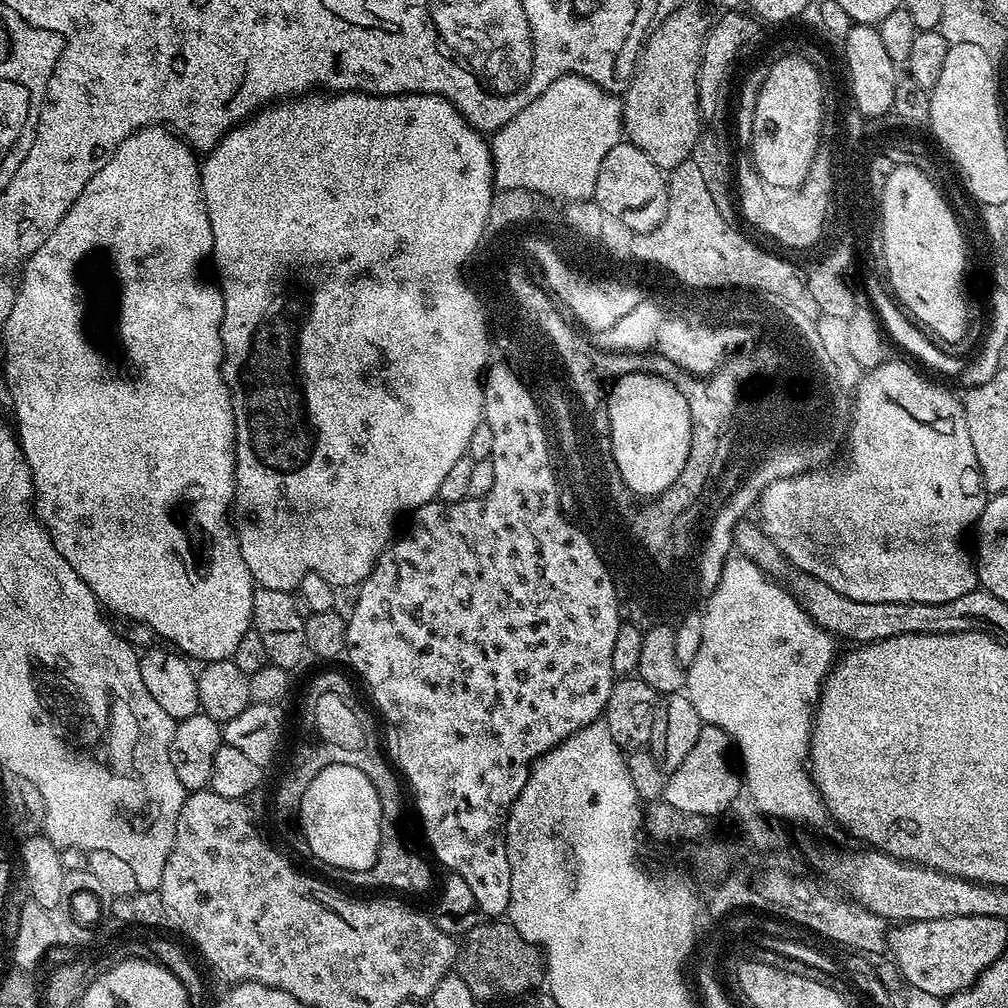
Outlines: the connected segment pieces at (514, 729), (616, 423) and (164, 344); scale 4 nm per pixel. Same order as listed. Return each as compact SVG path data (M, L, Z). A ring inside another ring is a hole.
M504 362L504 363L505 363L505 364L496 364L496 363L493 363L493 364L492 364L492 365L491 365L491 367L489 367L489 368L488 368L488 369L487 369L487 371L485 371L485 374L484 374L484 379L483 379L483 381L482 381L482 383L483 383L483 385L484 385L484 415L483 415L483 417L482 417L482 420L483 420L483 423L484 423L484 424L485 424L485 425L487 425L487 427L489 427L489 428L492 428L492 429L493 429L493 430L494 430L494 436L493 436L493 437L492 437L492 438L491 438L491 440L490 440L490 446L492 446L492 452L490 452L490 456L491 456L491 459L493 459L493 460L495 460L495 462L496 462L496 469L495 469L495 470L494 470L494 486L490 486L490 490L489 490L489 491L488 491L488 493L486 493L486 495L485 495L485 496L478 496L478 497L475 497L475 498L469 498L469 499L466 499L466 500L459 500L459 501L458 501L458 503L456 503L456 504L449 504L449 505L447 505L447 504L445 504L445 503L443 503L443 502L429 502L429 503L427 503L427 504L423 504L423 505L422 505L422 507L421 507L421 508L417 508L417 509L415 509L415 511L413 511L413 512L412 512L412 513L411 513L411 516L410 516L410 519L412 519L412 525L410 525L410 526L409 526L409 528L408 528L408 533L406 533L406 534L405 534L405 536L404 536L404 537L402 537L402 538L401 538L401 540L400 540L400 541L398 541L398 540L399 540L399 539L397 539L397 540L396 540L396 541L395 541L395 542L392 542L392 543L389 543L389 545L388 545L388 547L387 547L387 548L385 548L385 549L384 549L384 551L383 551L383 552L381 552L381 554L380 554L380 557L378 557L378 559L376 559L376 565L374 565L374 566L373 566L373 567L372 567L372 573L371 573L371 574L369 574L369 576L367 576L367 578L365 578L365 580L364 580L364 583L363 583L363 584L361 584L361 585L359 585L359 588L358 588L358 591L357 591L357 592L360 592L360 593L358 593L358 594L357 594L357 596L356 596L356 605L354 605L354 606L353 606L353 608L352 608L352 613L350 613L350 614L349 614L349 613L347 613L347 616L346 616L346 619L347 619L347 621L348 621L348 629L347 629L347 630L346 630L346 642L345 642L345 643L344 643L344 647L345 647L345 649L346 649L346 660L349 660L349 662L350 662L350 663L352 663L352 664L353 664L353 666L354 666L354 667L356 667L356 672L357 672L357 674L358 674L358 675L360 675L360 676L361 676L361 678L362 678L362 679L364 679L364 684L365 684L365 686L366 686L366 687L368 687L368 692L369 692L369 694L370 694L370 695L372 695L372 700L373 700L373 702L374 702L374 703L376 703L376 704L377 704L377 706L378 706L378 707L380 707L380 712L381 712L381 714L382 714L382 715L384 715L384 716L385 716L385 718L386 718L386 719L388 719L388 720L389 720L389 722L390 722L390 723L392 723L392 724L393 724L393 726L394 726L394 727L396 727L396 760L397 760L397 761L396 761L396 760L395 760L395 763L396 763L396 764L397 764L397 765L398 765L398 768L399 768L399 764L398 764L398 763L400 763L400 768L401 768L401 769L400 769L400 768L399 768L399 771L400 771L400 772L401 772L401 773L402 773L402 776L403 776L403 772L402 772L402 771L404 771L404 776L405 776L405 777L404 777L404 776L403 776L403 779L404 779L404 780L405 780L405 781L406 781L406 784L407 784L407 780L406 780L406 779L408 779L408 784L409 784L409 786L410 786L410 787L412 787L412 792L413 792L413 794L414 794L414 795L416 795L416 808L417 808L417 810L418 810L418 811L420 811L420 820L421 820L421 822L422 822L422 823L424 823L424 836L425 836L425 838L426 838L426 839L428 839L428 844L429 844L429 846L430 846L430 847L432 847L432 852L433 852L433 854L434 854L434 855L436 855L436 856L437 856L437 858L438 858L438 859L440 859L440 860L441 860L441 862L442 862L442 863L444 863L444 864L445 864L445 865L444 865L444 866L443 866L443 867L444 867L444 868L445 868L445 869L447 869L447 871L449 871L449 872L456 872L456 873L457 873L457 874L458 874L458 875L459 875L459 876L461 876L461 878L462 878L462 879L464 879L464 880L465 880L465 881L466 881L466 883L468 883L468 885L469 885L469 886L470 886L470 891L472 891L472 892L473 892L473 893L474 893L474 902L475 902L475 903L476 903L476 906L477 906L477 909L479 909L479 911L480 911L480 912L481 912L481 913L483 913L483 915L484 915L484 912L485 912L485 914L486 914L486 915L488 915L488 916L485 916L485 917L488 917L488 918L500 918L500 917L503 917L503 916L504 916L504 915L505 915L505 913L507 913L507 911L508 911L508 907L509 907L509 906L510 906L510 862L509 862L509 861L508 861L508 851L507 851L507 850L506 850L506 846L505 846L505 845L504 845L504 826L505 826L505 824L507 824L507 823L508 823L508 812L509 812L509 810L510 810L510 809L512 809L512 804L513 804L513 802L515 802L515 800L516 800L516 799L517 799L517 798L518 798L518 794L519 794L519 793L520 793L520 791L521 791L521 790L522 790L522 786L526 786L526 778L527 778L527 777L528 777L528 776L529 776L529 774L531 774L531 772L532 772L532 765L533 765L533 764L535 764L535 763L536 763L536 761L537 761L537 760L539 760L539 759L540 759L540 757L542 757L542 756L544 756L544 755L546 755L546 753L548 753L548 752L549 752L549 750L550 750L550 749L551 749L551 748L557 748L557 746L558 746L558 745L559 745L559 744L560 744L560 743L561 743L561 742L562 742L562 741L563 741L563 740L565 740L565 738L567 738L567 736L573 736L573 735L574 735L574 733L575 733L575 732L577 732L577 731L578 731L578 730L582 730L582 729L583 729L583 728L585 728L585 727L586 727L586 725L588 725L588 724L595 724L595 723L597 723L597 721L599 721L599 720L600 720L600 719L601 719L601 717L603 717L603 714L604 714L604 707L605 707L605 706L606 706L606 702L607 702L607 701L608 701L608 699L609 699L609 698L610 698L610 690L611 690L611 689L612 689L612 685L613 685L613 683L614 683L614 673L613 673L613 670L612 670L612 663L611 663L611 662L610 662L610 654L614 654L614 638L618 638L618 630L619 630L619 629L620 629L620 626L621 626L621 623L622 623L622 613L621 613L621 608L620 608L620 603L619 603L619 601L618 601L618 600L617 600L617 593L616 593L616 582L615 582L615 580L614 580L614 579L613 579L613 574L612 574L612 572L611 572L611 571L610 571L610 569L609 569L609 566L608 566L608 564L606 564L606 563L605 563L605 559L604 559L604 557L603 557L603 556L602 556L602 555L601 555L601 554L600 554L600 552L598 552L598 551L597 551L597 547L596 547L596 545L595 545L595 544L594 544L594 543L593 543L593 538L592 538L592 536L590 536L590 535L589 535L589 533L588 533L588 532L587 532L587 531L585 531L585 529L584 529L584 528L583 528L583 527L581 527L581 525L580 525L580 524L579 524L579 523L576 523L576 522L573 522L573 521L572 521L572 520L571 520L571 519L569 519L569 517L568 517L568 516L567 516L567 515L564 515L564 513L562 513L562 512L561 512L561 511L557 511L557 507L556 507L556 497L555 497L555 489L554 489L554 488L553 488L553 484L552 484L552 476L551 476L551 472L550 472L550 471L549 471L549 470L548 470L548 468L547 468L547 453L546 453L546 451L545 451L545 448L544 448L544 435L543 435L543 432L542 432L542 431L540 431L540 424L539 424L539 416L537 416L537 413L538 413L538 412L539 412L539 410L541 410L541 409L542 409L542 408L541 408L541 405L540 405L540 404L539 404L539 403L536 403L536 400L535 400L535 398L534 398L534 397L532 397L532 392L531 392L531 390L530 390L530 389L528 389L528 388L527 388L527 386L526 386L526 385L524 385L524 380L523 380L523 378L522 378L522 377L524 377L524 376L523 376L523 375L521 375L521 373L520 373L520 372L519 372L519 371L517 371L517 369L516 369L516 368L515 368L515 367L513 367L513 365L512 365L512 364L511 364L511 363L508 363L508 362Z
M648 370L619 376L611 385L612 393L606 396L614 462L625 480L626 486L637 497L653 498L667 490L682 474L687 455L694 443L692 420L688 400L672 385L672 380L651 376Z
M157 122L149 124L147 128L140 128L136 132L131 132L123 140L116 152L86 182L86 190L78 194L74 206L66 210L62 222L49 234L38 246L34 255L28 257L24 264L24 270L20 277L20 283L16 290L16 301L10 310L10 314L2 322L4 328L4 380L8 383L8 392L12 395L12 412L16 415L16 424L14 431L20 441L20 448L24 451L24 460L28 463L28 468L32 471L32 486L34 489L34 508L38 513L41 524L48 530L48 535L52 537L56 548L70 562L72 569L90 586L90 590L96 595L97 600L105 609L113 608L120 616L129 616L132 620L141 620L148 628L153 628L160 636L165 636L181 653L190 657L193 661L207 662L210 660L227 660L235 654L235 647L241 641L242 636L248 629L252 628L252 593L254 591L254 581L250 570L246 566L246 558L242 558L240 553L240 540L236 537L236 529L230 523L230 509L233 507L236 498L236 415L232 409L232 394L228 391L228 386L224 382L224 373L222 371L222 357L224 355L224 345L220 342L220 322L224 318L224 298L215 287L207 288L200 284L196 277L196 271L200 268L200 263L206 261L212 254L212 231L210 230L210 218L206 210L206 202L202 194L202 182L200 181L200 165L197 153L193 151L187 140L181 138L171 128Z

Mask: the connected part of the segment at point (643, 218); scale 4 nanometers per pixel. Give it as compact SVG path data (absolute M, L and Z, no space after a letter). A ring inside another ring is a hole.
M615 144L598 166L598 178L592 196L604 212L622 218L634 232L653 232L664 220L668 209L668 182L665 173L638 146Z

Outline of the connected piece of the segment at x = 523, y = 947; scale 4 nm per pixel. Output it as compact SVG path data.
M478 922L464 933L462 943L456 954L454 968L462 982L470 986L477 1001L504 1002L531 993L545 983L546 965L541 949L532 941L522 938L518 930L507 922Z

